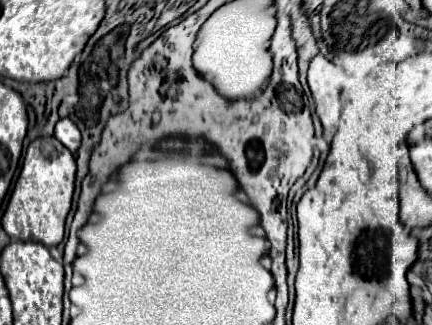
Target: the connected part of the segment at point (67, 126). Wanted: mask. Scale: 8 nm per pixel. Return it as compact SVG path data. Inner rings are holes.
M61 118L57 124L55 124L55 138L65 146L69 148L71 152L75 152L79 148L79 130L77 126L69 120L69 118Z

